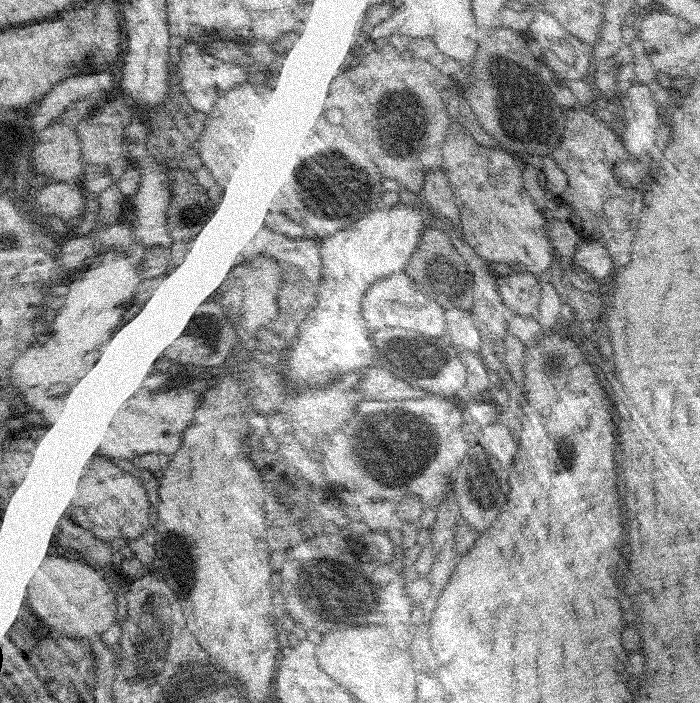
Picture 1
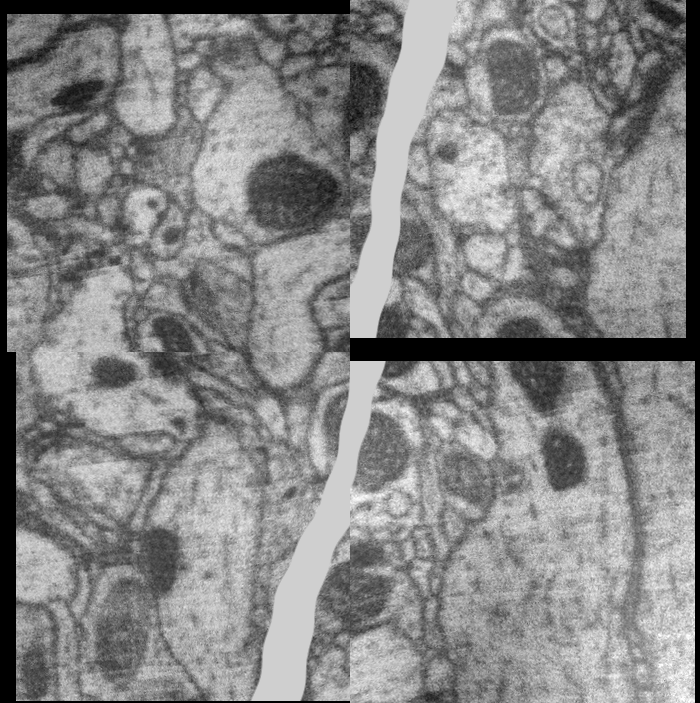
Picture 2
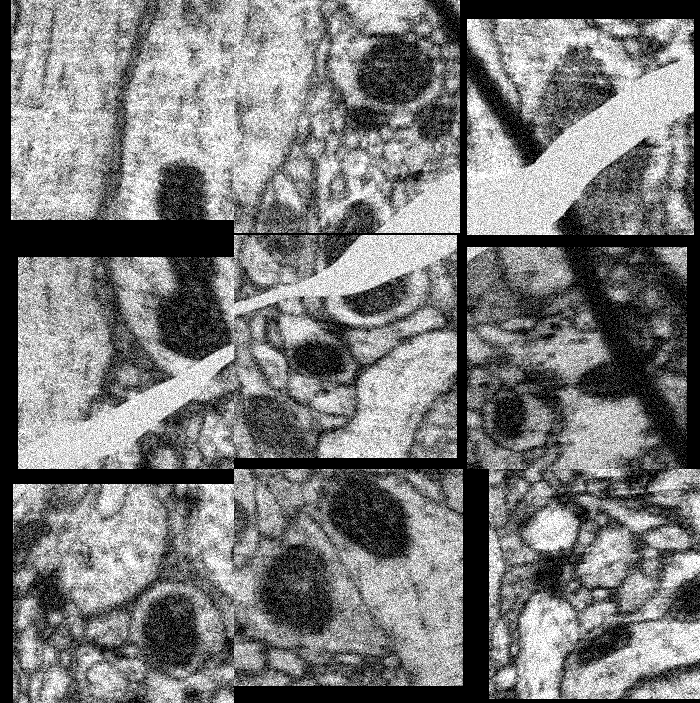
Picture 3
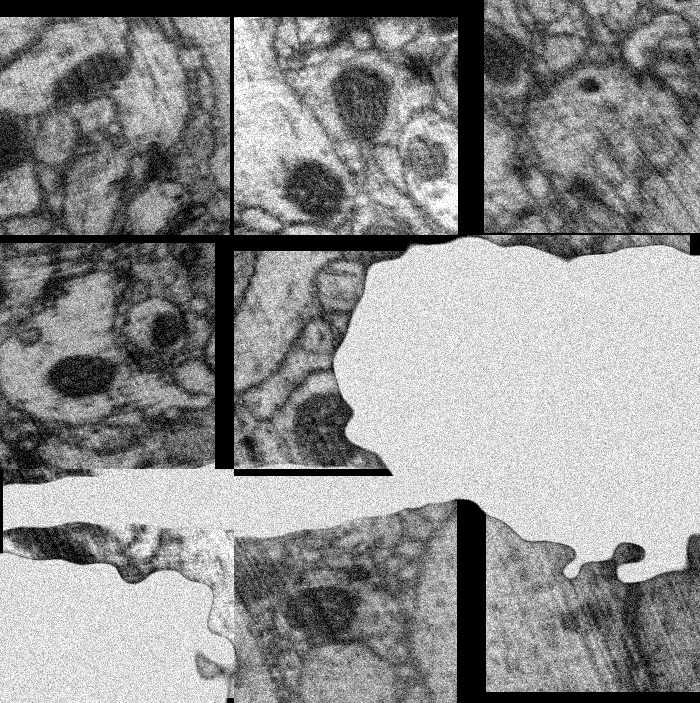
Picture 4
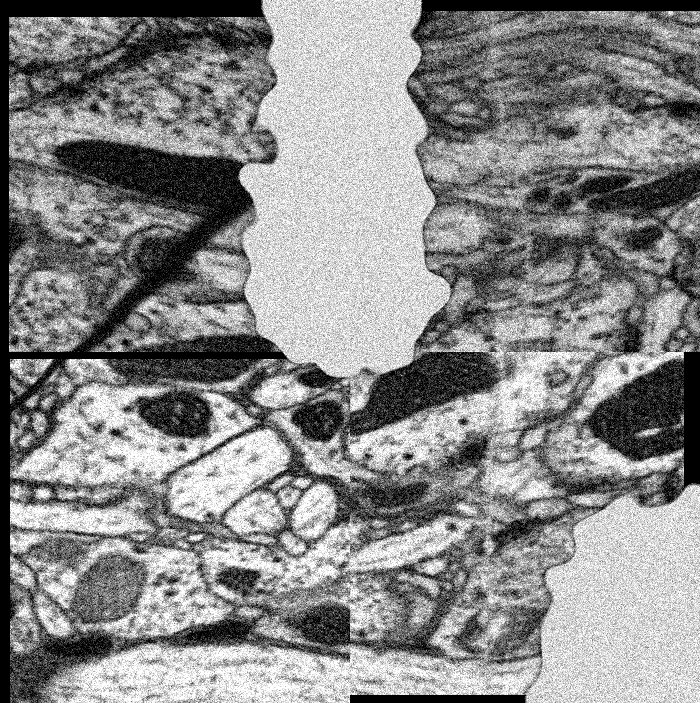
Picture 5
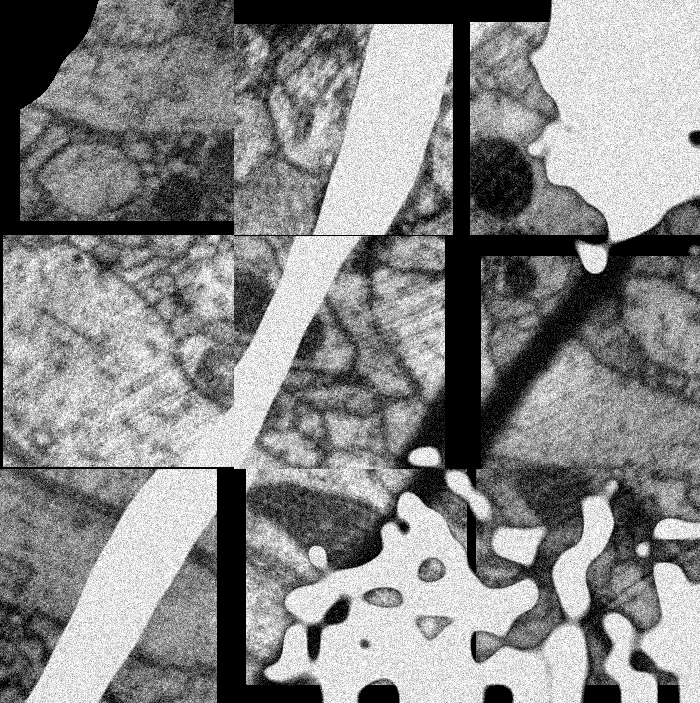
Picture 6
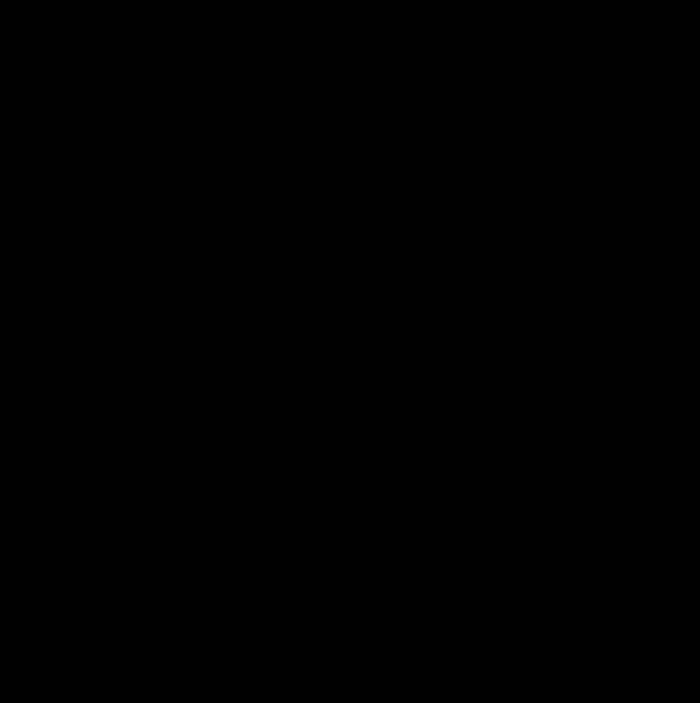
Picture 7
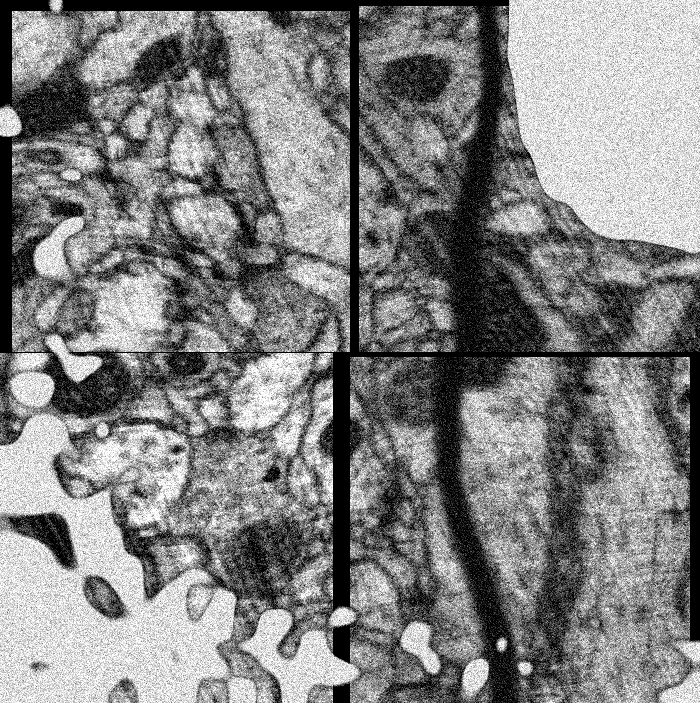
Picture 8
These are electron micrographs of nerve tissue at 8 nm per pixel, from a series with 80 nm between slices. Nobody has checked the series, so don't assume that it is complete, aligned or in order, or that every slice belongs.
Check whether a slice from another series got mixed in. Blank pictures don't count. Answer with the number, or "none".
5

